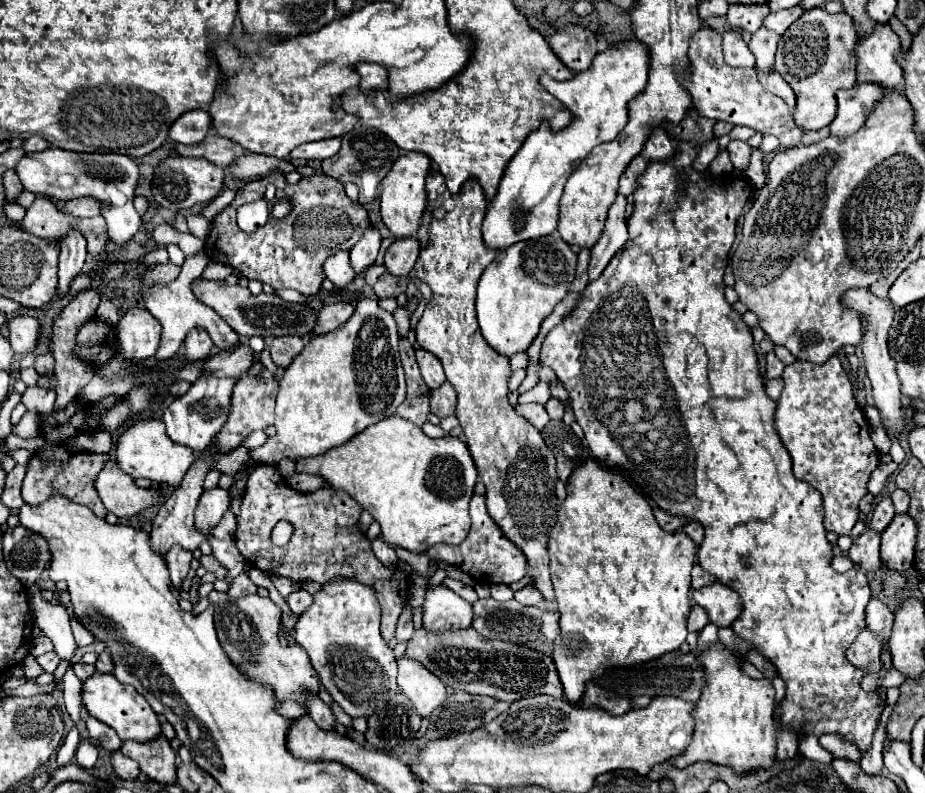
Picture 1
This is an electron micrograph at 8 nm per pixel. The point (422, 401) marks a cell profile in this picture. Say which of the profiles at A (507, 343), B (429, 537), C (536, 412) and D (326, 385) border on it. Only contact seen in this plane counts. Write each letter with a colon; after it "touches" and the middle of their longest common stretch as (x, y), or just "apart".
A: apart
B: touches (408, 420)
C: apart
D: touches (404, 374)

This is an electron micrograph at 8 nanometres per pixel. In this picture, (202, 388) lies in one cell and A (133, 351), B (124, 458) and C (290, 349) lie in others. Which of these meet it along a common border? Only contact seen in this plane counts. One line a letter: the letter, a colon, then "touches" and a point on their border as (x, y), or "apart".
A: apart
B: touches (175, 441)
C: apart

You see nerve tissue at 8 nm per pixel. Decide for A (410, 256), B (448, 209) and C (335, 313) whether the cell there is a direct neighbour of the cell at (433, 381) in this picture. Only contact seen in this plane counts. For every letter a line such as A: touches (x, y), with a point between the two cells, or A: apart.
A: apart
B: touches (437, 359)
C: apart

